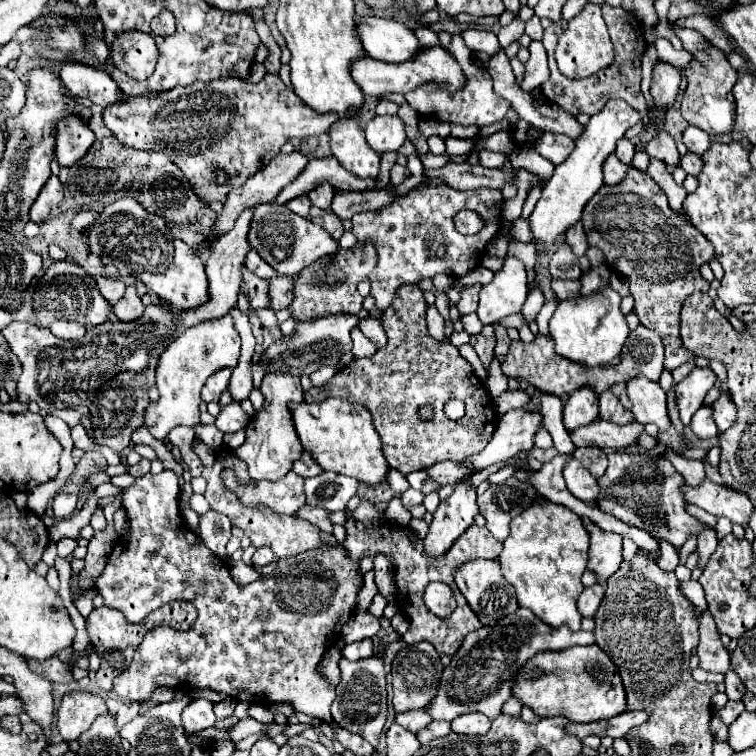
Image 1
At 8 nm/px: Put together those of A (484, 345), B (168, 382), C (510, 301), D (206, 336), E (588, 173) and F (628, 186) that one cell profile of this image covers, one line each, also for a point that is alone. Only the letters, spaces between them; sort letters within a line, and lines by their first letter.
A
B D
C
E
F

